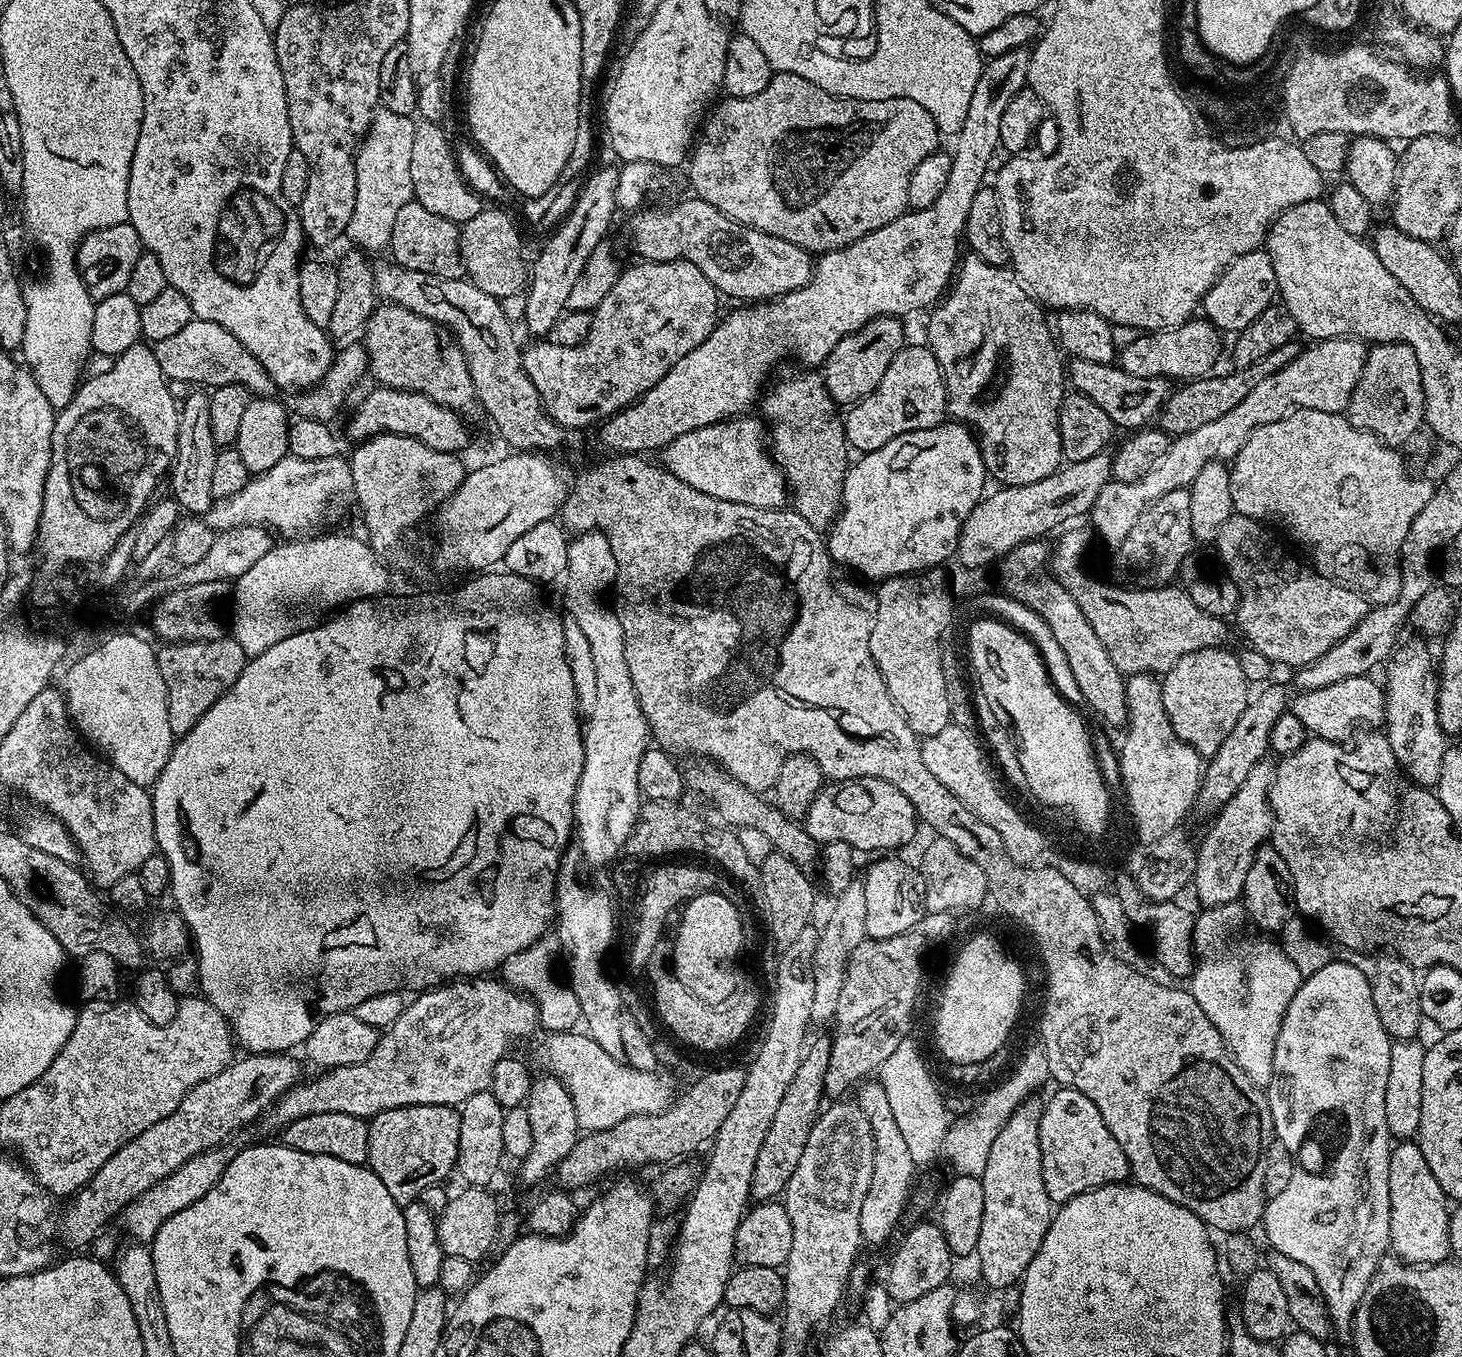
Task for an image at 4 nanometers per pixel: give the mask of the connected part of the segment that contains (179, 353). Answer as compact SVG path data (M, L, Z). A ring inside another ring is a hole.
M193 318L178 334L170 338L155 341L154 351L158 358L158 366L162 366L165 377L169 381L185 380L188 386L207 386L209 389L221 388L227 384L241 384L256 398L268 398L273 395L272 379L266 374L264 367L218 322L206 322Z

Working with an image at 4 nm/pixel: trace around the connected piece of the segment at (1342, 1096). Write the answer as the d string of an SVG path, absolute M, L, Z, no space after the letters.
M1333 958L1326 966L1322 966L1322 970L1318 970L1314 974L1303 977L1300 981L1300 989L1294 994L1294 998L1290 998L1290 1006L1286 1006L1286 1014L1282 1018L1282 1026L1278 1030L1278 1038L1274 1046L1274 1066L1272 1067L1272 1081L1266 1085L1266 1095L1268 1097L1268 1105L1270 1106L1270 1114L1272 1115L1272 1127L1274 1129L1275 1139L1281 1140L1286 1147L1288 1153L1292 1155L1294 1161L1292 1166L1292 1177L1286 1186L1286 1190L1282 1190L1282 1194L1271 1197L1264 1206L1264 1219L1262 1221L1262 1229L1268 1235L1271 1251L1286 1254L1286 1258L1294 1258L1294 1262L1302 1262L1302 1266L1310 1269L1310 1274L1314 1274L1314 1282L1318 1282L1318 1290L1322 1294L1324 1304L1328 1307L1328 1313L1332 1319L1332 1327L1337 1333L1351 1333L1352 1319L1356 1317L1356 1307L1362 1302L1362 1294L1366 1294L1366 1286L1370 1286L1370 1278L1378 1270L1381 1260L1385 1259L1390 1252L1390 1154L1394 1147L1394 1137L1388 1133L1386 1126L1386 1082L1390 1074L1390 1050L1393 1046L1392 1037L1386 1034L1386 1030L1382 1026L1382 1021L1378 1019L1378 1010L1374 1006L1374 994L1372 993L1372 982L1369 973L1358 970L1358 966L1354 966L1347 959Z

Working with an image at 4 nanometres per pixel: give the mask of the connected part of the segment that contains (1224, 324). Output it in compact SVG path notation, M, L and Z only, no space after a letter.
M1267 251L1247 252L1230 262L1219 280L1214 282L1214 286L1210 286L1204 296L1202 312L1221 333L1238 334L1246 326L1250 326L1250 322L1254 322L1262 314L1262 310L1273 307L1277 296L1274 262Z

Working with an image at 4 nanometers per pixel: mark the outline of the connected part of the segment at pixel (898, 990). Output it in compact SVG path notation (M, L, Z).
M928 912L910 930L894 934L894 938L865 938L852 951L834 1017L836 1033L830 1036L832 1050L830 1066L826 1068L825 1097L843 1097L840 1095L850 1084L871 1077L868 1075L879 1070L900 1043L909 1039L916 995L924 980L924 955L928 944L936 944L951 934L952 920L954 916L950 912Z

